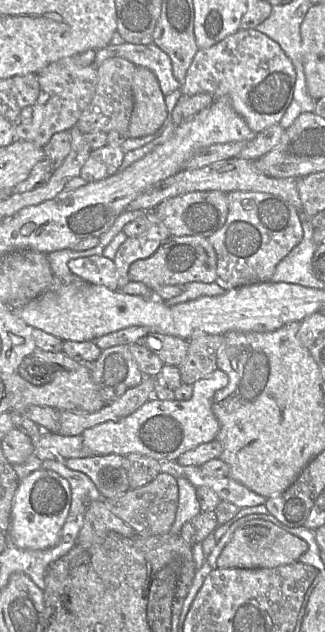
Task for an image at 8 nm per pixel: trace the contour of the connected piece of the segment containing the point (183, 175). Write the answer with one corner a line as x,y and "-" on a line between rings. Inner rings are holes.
240,157
229,158
220,162
197,169
182,169
177,173
153,184
134,199
126,210
151,211
166,199
195,191
232,191
264,192
281,197
292,204
298,211
303,210
303,205
298,193
297,183
299,178
274,178
260,172
254,161

